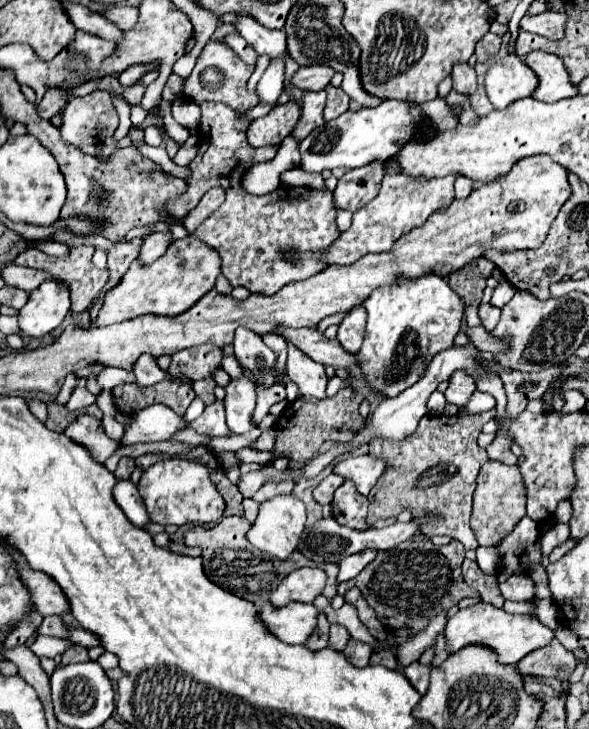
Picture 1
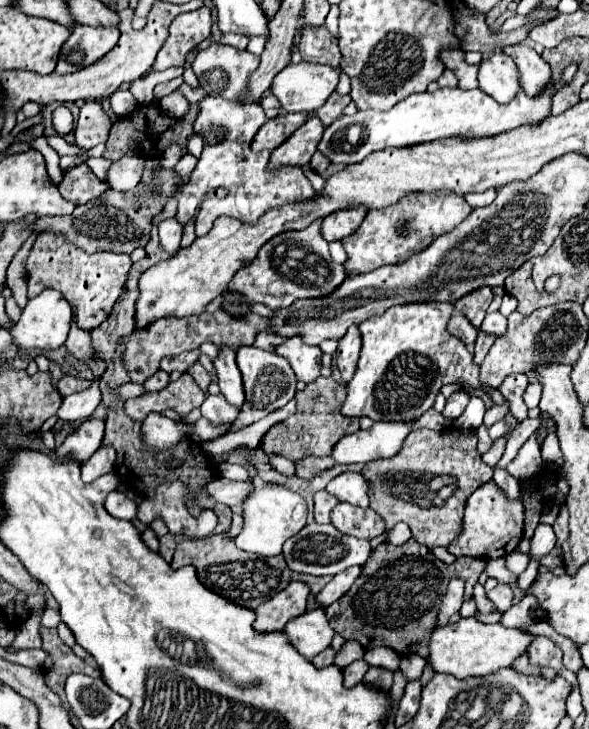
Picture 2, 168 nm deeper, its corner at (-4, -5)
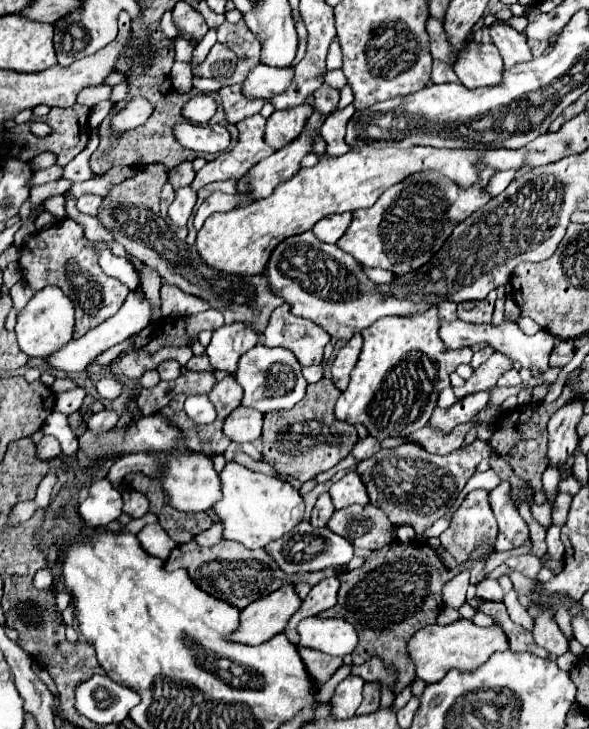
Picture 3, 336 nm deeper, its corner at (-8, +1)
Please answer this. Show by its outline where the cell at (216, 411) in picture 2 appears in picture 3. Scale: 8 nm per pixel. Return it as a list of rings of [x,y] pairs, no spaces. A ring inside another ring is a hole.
[[[225,376],[223,380],[215,382],[215,386],[211,388],[211,392],[207,396],[217,410],[217,418],[223,420],[223,418],[227,418],[227,414],[231,414],[241,404],[243,390],[235,382],[233,376]]]

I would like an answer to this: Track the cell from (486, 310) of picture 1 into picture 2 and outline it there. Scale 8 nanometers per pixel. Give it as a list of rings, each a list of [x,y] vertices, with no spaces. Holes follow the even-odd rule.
[[[479,330],[479,334],[477,334],[477,342],[475,342],[475,364],[481,364],[483,362],[483,358],[487,356],[487,352],[489,352],[489,348],[491,348],[491,344],[495,342],[495,336],[487,336],[487,332],[483,332],[483,330]]]

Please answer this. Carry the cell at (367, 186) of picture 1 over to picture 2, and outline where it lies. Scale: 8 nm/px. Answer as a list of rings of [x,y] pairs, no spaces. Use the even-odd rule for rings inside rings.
[[[353,206],[353,208],[345,208],[339,212],[331,212],[329,216],[323,218],[323,236],[331,242],[331,240],[343,240],[345,236],[349,236],[351,232],[357,230],[357,226],[363,222],[363,216],[367,214],[365,206]]]

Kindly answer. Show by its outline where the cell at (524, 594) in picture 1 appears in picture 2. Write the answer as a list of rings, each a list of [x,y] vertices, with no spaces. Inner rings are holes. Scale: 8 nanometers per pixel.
[[[497,584],[491,592],[487,592],[487,596],[501,612],[505,612],[513,606],[513,588],[509,584]]]

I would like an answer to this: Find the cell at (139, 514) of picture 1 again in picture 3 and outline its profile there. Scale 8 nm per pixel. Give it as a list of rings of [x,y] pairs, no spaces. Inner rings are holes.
[[[107,478],[97,480],[89,488],[89,496],[79,504],[79,514],[87,526],[105,526],[121,516],[123,498],[121,494],[107,482]]]

